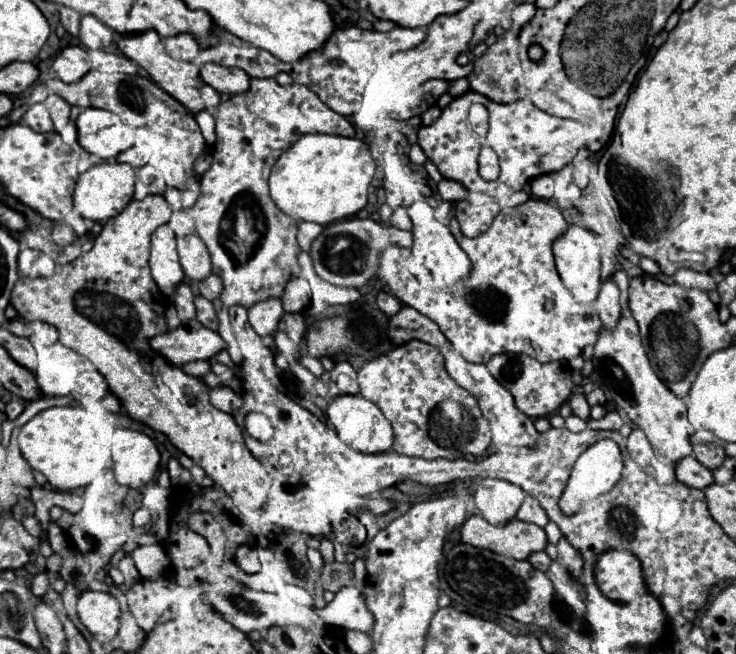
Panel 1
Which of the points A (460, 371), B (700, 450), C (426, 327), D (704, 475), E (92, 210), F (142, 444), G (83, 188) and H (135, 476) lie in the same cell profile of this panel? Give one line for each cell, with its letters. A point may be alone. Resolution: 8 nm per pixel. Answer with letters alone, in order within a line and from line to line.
A
B
C
D
E G
F H

